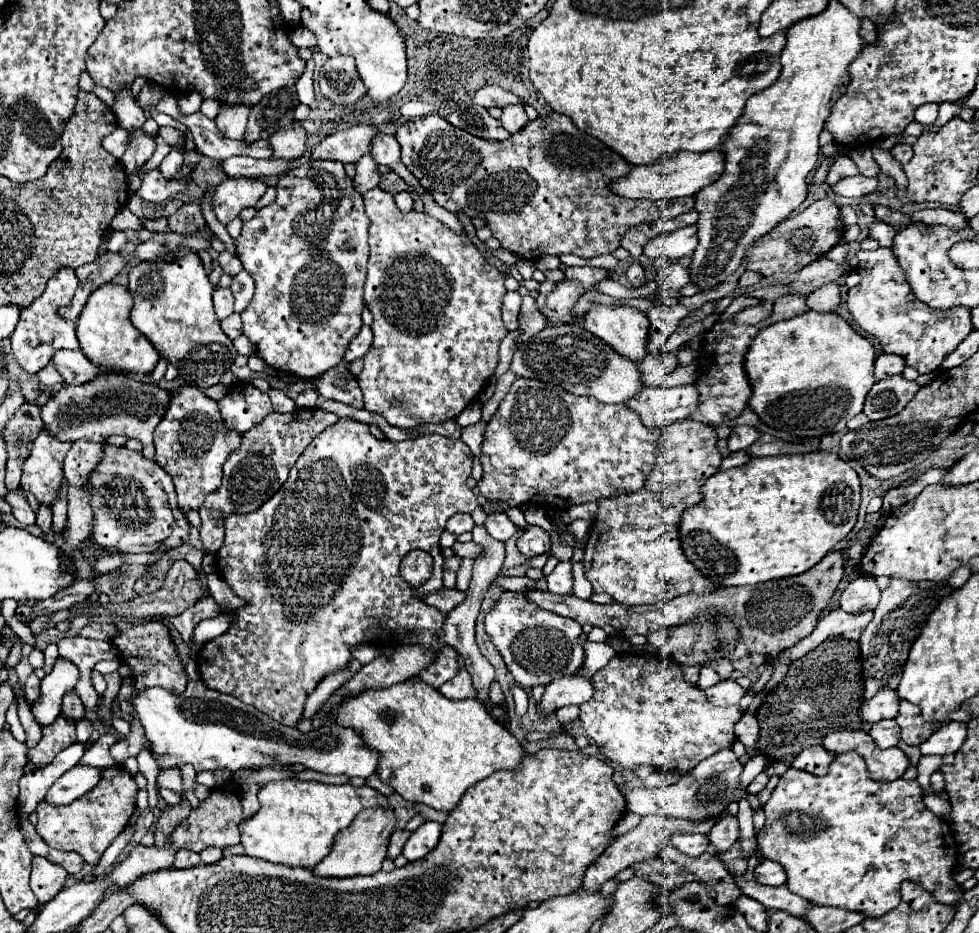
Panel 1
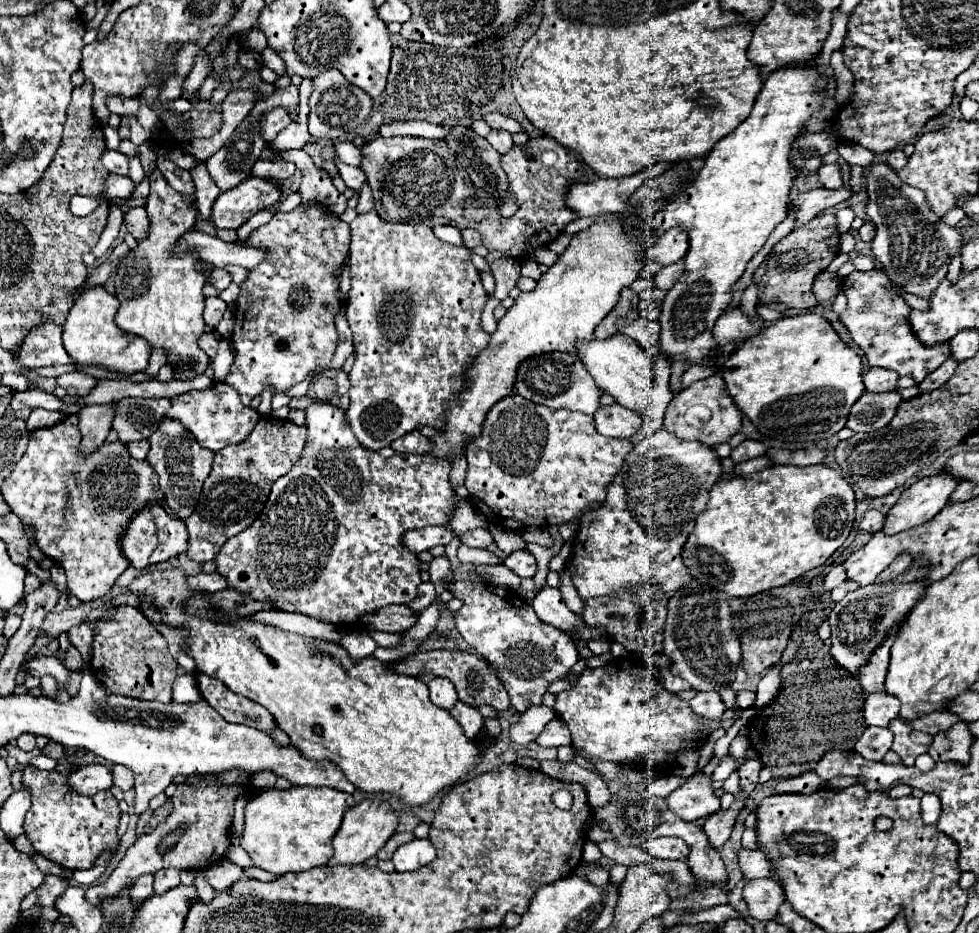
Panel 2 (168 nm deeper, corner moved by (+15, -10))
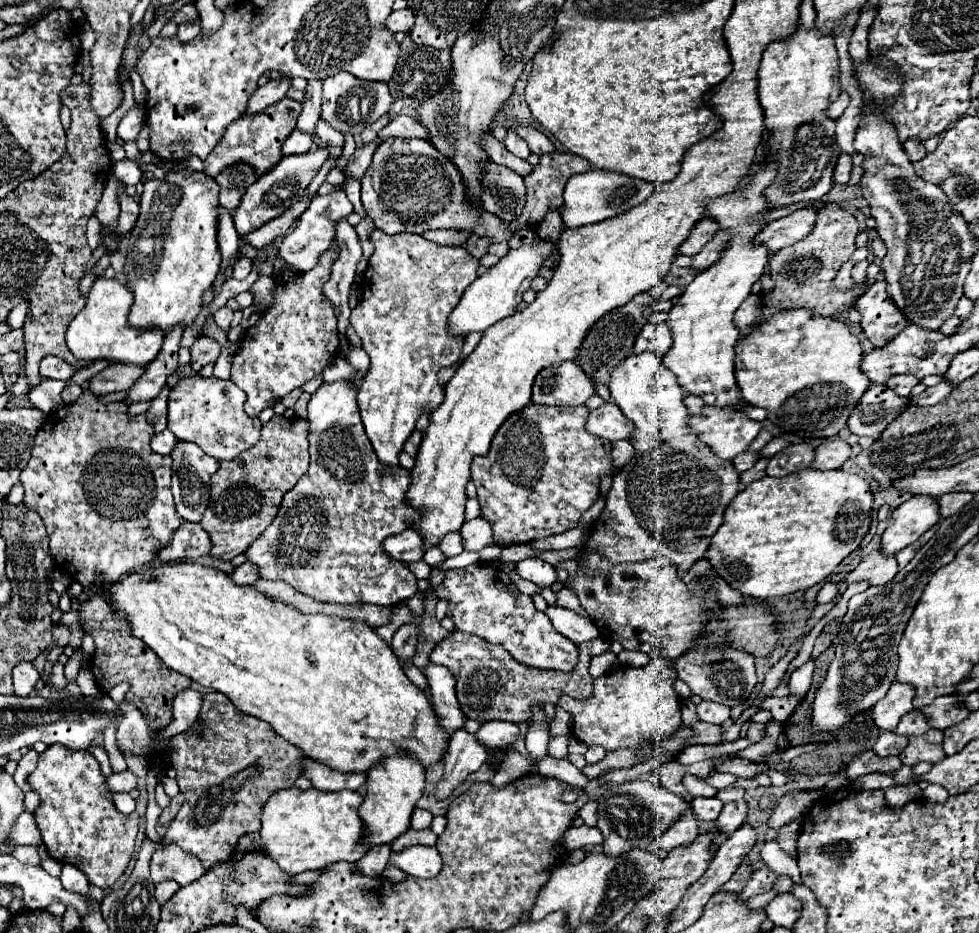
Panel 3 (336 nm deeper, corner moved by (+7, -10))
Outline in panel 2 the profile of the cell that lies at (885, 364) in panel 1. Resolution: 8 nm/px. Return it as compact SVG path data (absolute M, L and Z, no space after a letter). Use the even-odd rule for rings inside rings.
M870 367L864 375L866 391L894 391L898 383L896 371L888 371L884 367Z

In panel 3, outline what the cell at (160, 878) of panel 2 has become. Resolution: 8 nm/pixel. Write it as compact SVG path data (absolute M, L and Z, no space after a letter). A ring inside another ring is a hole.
M162 881L162 883L158 883L156 889L154 889L156 901L158 901L160 905L164 905L164 903L170 899L170 895L172 895L178 887L180 887L180 885L178 885L176 881Z

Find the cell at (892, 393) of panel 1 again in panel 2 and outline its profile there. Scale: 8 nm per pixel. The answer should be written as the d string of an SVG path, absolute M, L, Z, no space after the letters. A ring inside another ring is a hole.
M888 391L888 393L864 393L850 411L846 427L860 433L860 431L878 431L886 427L898 405L902 403L902 397L898 391Z

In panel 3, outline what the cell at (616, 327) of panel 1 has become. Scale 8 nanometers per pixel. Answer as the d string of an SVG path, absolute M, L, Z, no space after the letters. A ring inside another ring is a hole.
M652 353L630 355L620 363L608 383L612 399L622 409L622 413L634 423L634 431L628 441L634 445L632 461L618 473L614 473L612 489L606 497L606 507L602 515L592 523L590 537L584 551L598 551L612 563L644 561L650 557L668 557L678 569L690 569L700 555L708 551L712 535L722 525L722 517L730 501L740 491L740 475L732 461L716 457L706 443L700 443L698 435L688 427L688 409L684 405L686 393L678 385L672 371L662 363L662 357Z

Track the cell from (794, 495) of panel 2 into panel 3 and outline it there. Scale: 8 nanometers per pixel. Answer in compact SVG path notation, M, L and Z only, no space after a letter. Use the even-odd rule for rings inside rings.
M802 469L786 477L764 477L740 491L724 513L722 527L714 533L708 549L708 559L720 577L742 595L766 601L796 591L804 591L824 581L864 539L870 527L874 497L870 483L842 469L816 471Z

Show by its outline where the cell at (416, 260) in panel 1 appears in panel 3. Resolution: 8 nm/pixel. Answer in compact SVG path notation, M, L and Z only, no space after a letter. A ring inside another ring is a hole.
M382 231L372 233L374 253L364 273L366 289L358 307L352 309L350 325L362 341L364 351L370 355L370 369L358 391L358 405L366 435L382 465L396 467L398 455L414 431L416 419L424 409L434 411L442 399L444 389L438 385L436 375L442 367L450 367L460 359L462 341L448 335L448 315L460 301L464 289L478 277L478 259L474 259L464 247L444 247L426 241L422 235L386 235Z

